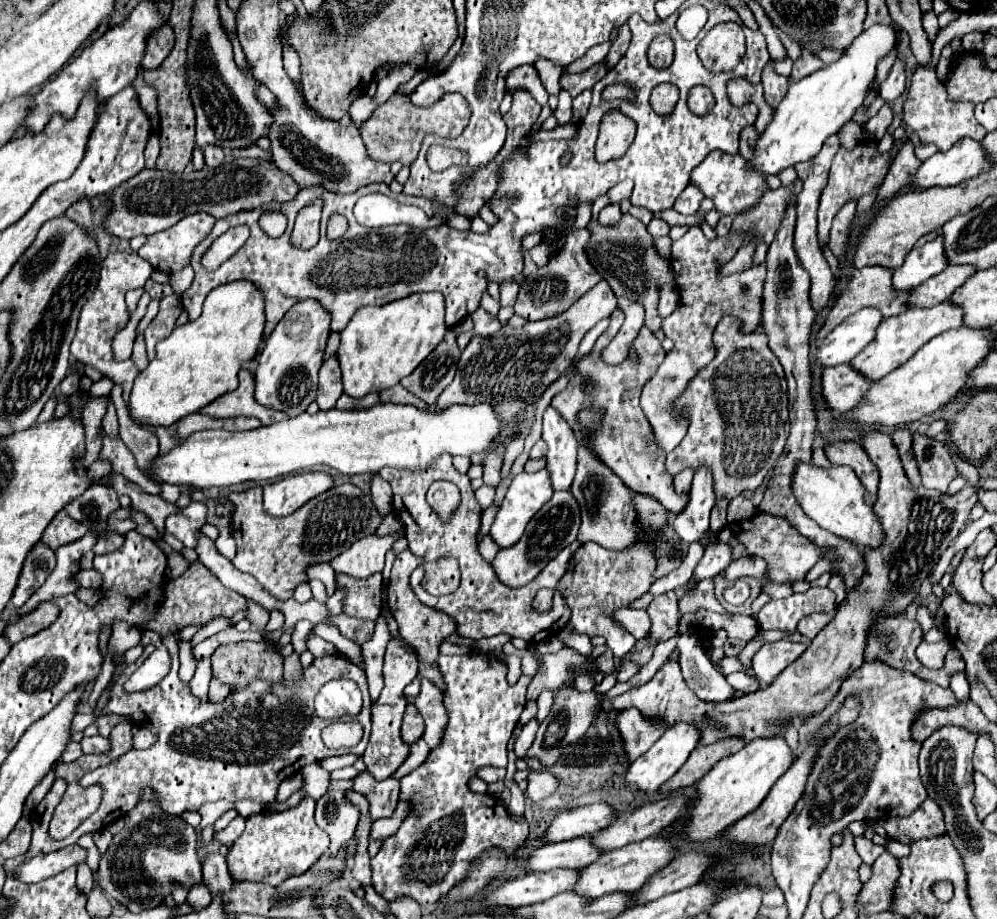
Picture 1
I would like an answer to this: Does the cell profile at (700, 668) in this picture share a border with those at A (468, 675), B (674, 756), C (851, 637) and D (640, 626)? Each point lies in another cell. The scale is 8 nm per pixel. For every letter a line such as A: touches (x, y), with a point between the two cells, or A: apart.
A: apart
B: apart
C: touches (693, 691)
D: apart

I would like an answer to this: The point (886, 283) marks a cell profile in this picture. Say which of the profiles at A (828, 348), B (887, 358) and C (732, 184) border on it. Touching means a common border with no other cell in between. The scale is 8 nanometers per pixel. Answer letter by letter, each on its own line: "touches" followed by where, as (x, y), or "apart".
A: touches (852, 314)
B: touches (897, 313)
C: apart

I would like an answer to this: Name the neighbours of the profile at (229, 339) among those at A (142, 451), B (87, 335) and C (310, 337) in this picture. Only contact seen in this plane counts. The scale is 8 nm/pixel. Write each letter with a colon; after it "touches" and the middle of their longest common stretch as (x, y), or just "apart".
A: touches (131, 417)
B: touches (132, 387)
C: touches (260, 348)

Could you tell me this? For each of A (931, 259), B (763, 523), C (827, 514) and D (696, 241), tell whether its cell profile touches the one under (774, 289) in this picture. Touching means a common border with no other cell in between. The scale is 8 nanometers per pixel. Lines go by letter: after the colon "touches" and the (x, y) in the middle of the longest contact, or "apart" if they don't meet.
A: apart
B: touches (796, 529)
C: touches (809, 515)
D: touches (761, 292)

